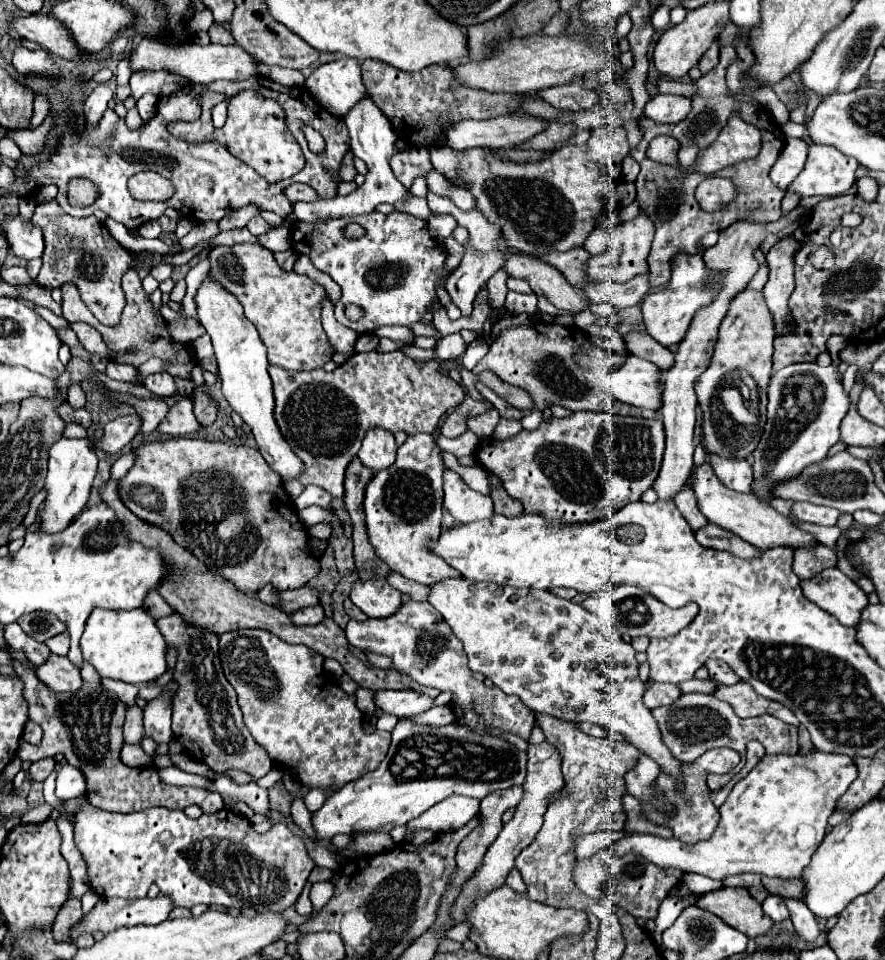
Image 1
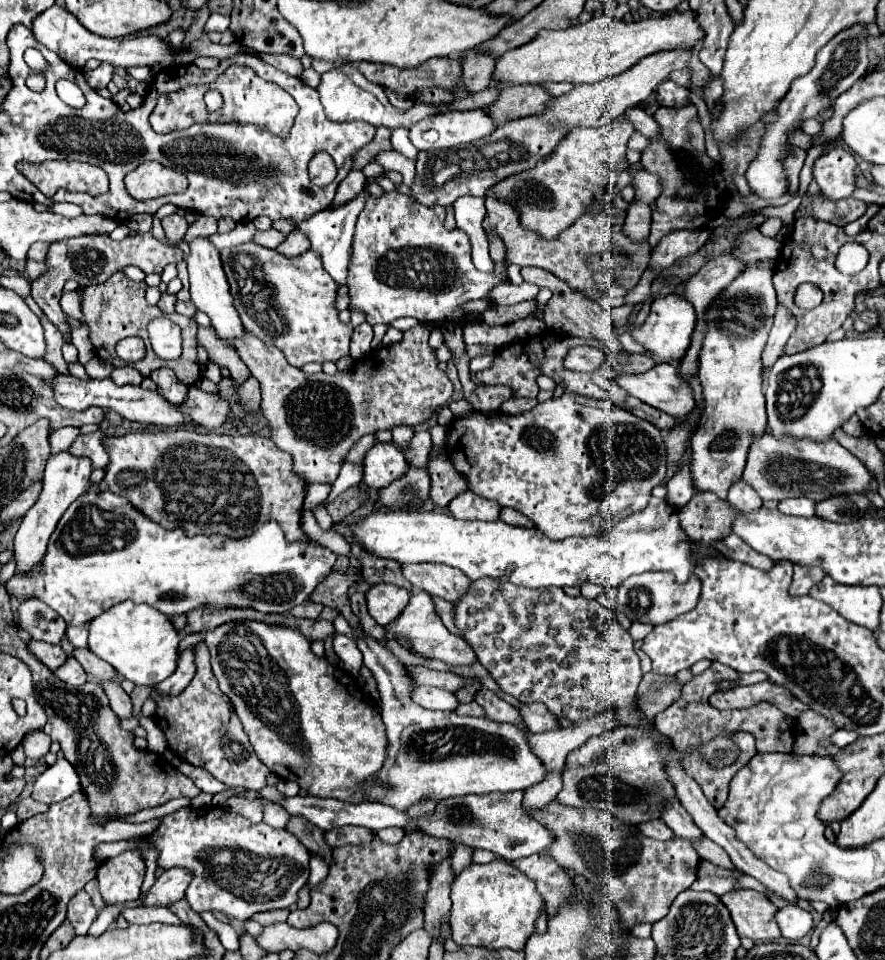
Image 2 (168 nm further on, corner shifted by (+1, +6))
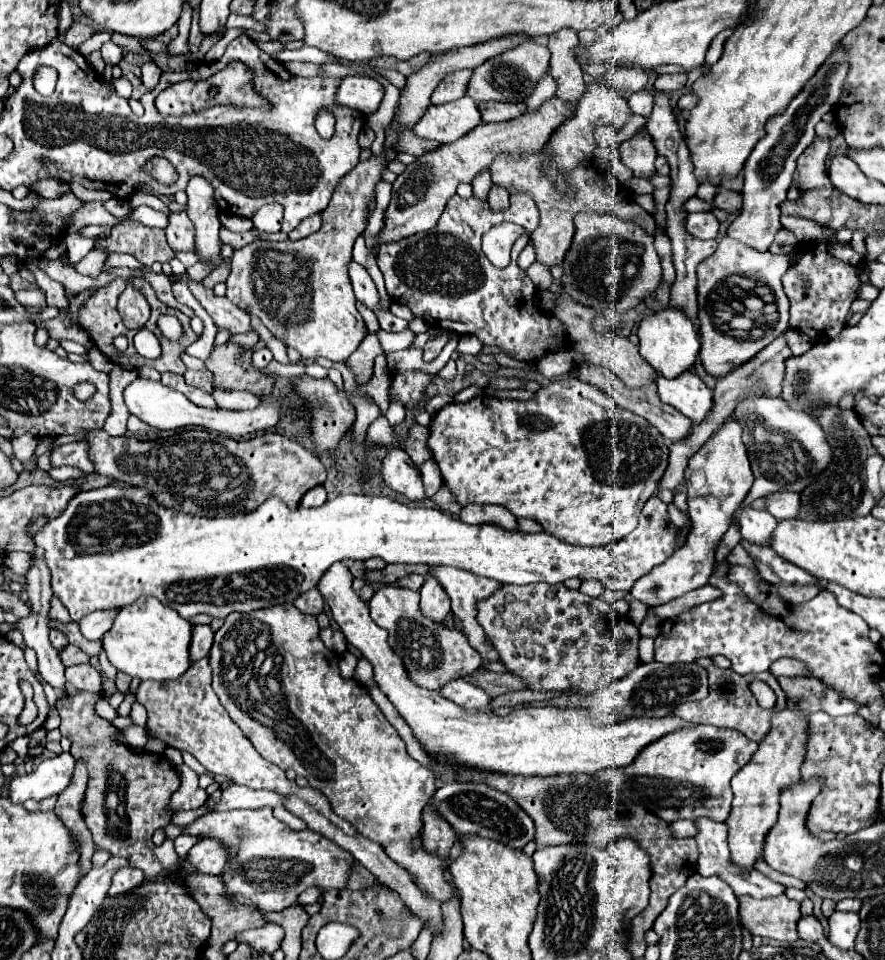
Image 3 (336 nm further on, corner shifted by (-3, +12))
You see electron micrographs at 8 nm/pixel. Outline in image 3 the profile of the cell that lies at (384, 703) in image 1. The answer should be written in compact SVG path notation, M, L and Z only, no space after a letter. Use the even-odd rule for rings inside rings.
M454 680L446 684L440 694L462 708L484 708L492 702L492 698L482 688L468 680Z

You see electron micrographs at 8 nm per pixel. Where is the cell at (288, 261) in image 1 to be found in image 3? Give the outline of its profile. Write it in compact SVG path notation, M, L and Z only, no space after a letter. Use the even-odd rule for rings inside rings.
M314 214L314 216L310 216L310 218L306 218L296 230L292 230L288 236L290 236L290 240L300 240L300 238L304 238L304 236L310 236L312 232L316 232L318 228L320 228L320 224L322 224L322 218L320 218L320 214Z

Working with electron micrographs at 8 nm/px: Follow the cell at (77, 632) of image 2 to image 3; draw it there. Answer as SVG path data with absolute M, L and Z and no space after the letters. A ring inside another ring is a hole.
M118 608L112 610L98 610L88 616L84 616L78 624L86 640L102 640L102 636L110 630L114 624L114 616L118 614Z

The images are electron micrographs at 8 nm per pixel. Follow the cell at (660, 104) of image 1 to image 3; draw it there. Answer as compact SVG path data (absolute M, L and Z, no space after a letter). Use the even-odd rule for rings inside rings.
M678 72L678 74L662 74L656 78L654 82L654 88L658 92L672 92L672 90L680 90L686 86L686 72Z

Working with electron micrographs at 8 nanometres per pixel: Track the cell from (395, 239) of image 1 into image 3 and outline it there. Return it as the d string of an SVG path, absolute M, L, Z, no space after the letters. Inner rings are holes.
M512 192L510 204L504 210L492 210L486 200L478 200L476 196L460 198L458 194L446 202L444 214L440 216L438 224L428 230L420 232L416 236L410 236L400 242L384 244L378 250L378 266L386 280L388 296L394 298L400 304L406 304L416 318L426 320L432 328L452 330L456 334L472 334L476 336L484 346L498 346L508 356L516 358L518 362L532 362L536 364L544 356L558 350L558 344L566 340L566 326L548 312L540 312L536 304L536 286L526 276L526 272L516 264L516 258L520 250L530 242L530 232L538 228L538 208L534 204L534 198L528 192ZM500 222L516 222L526 232L514 242L512 246L512 260L510 266L500 270L490 264L490 260L482 252L482 234L488 232L492 226Z

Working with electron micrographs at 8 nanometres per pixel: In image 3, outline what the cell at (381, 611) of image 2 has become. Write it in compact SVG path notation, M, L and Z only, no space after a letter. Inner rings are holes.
M398 586L380 588L368 602L372 620L378 626L388 630L388 644L396 652L396 656L402 658L402 664L410 680L414 680L414 684L418 684L420 688L440 692L450 680L464 678L474 670L478 670L480 656L476 650L470 648L462 632L458 632L456 628L440 626L440 624L434 624L432 620L426 620L418 604L420 604L418 592L408 588L398 588Z

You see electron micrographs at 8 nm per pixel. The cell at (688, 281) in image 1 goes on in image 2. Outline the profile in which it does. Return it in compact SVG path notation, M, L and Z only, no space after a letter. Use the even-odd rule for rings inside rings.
M668 294L664 298L656 298L650 306L650 314L646 318L646 322L634 330L634 338L638 342L644 344L644 348L658 356L660 362L674 362L680 360L686 352L686 348L690 346L690 334L696 326L696 314L692 304L676 294Z

